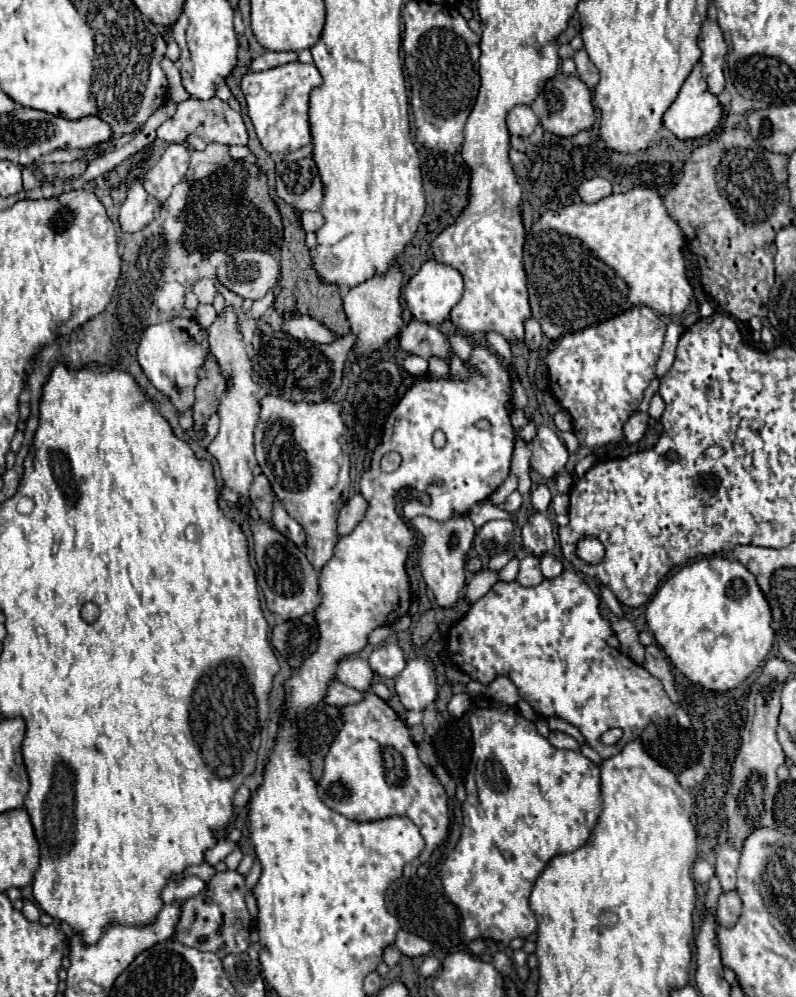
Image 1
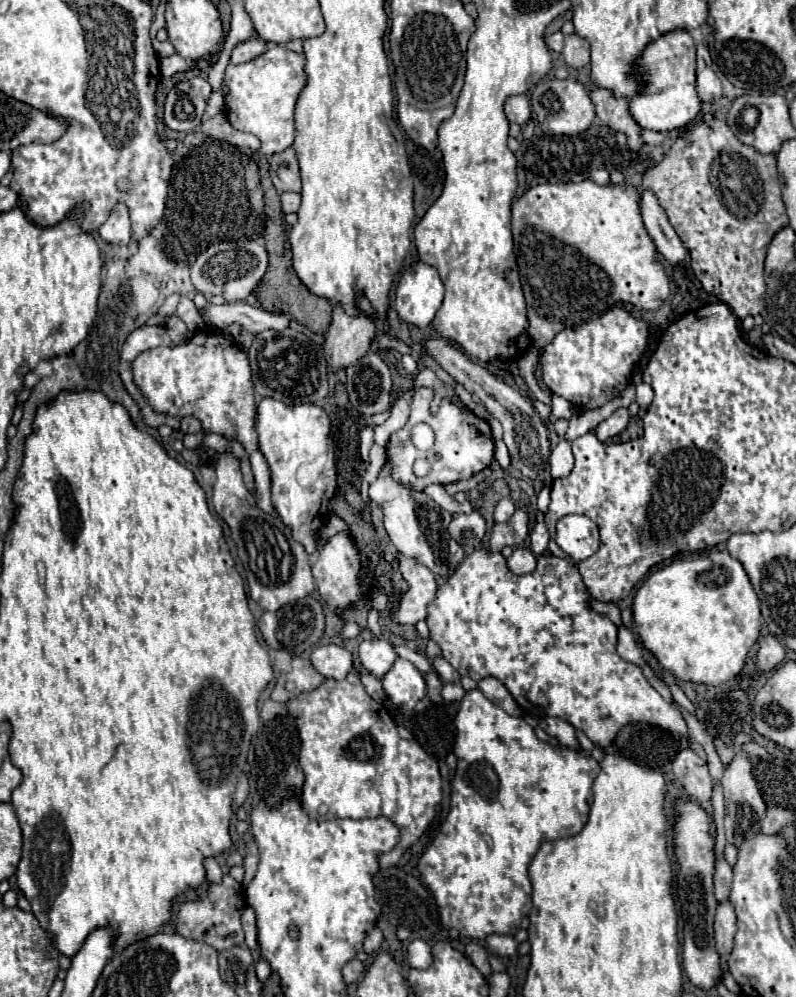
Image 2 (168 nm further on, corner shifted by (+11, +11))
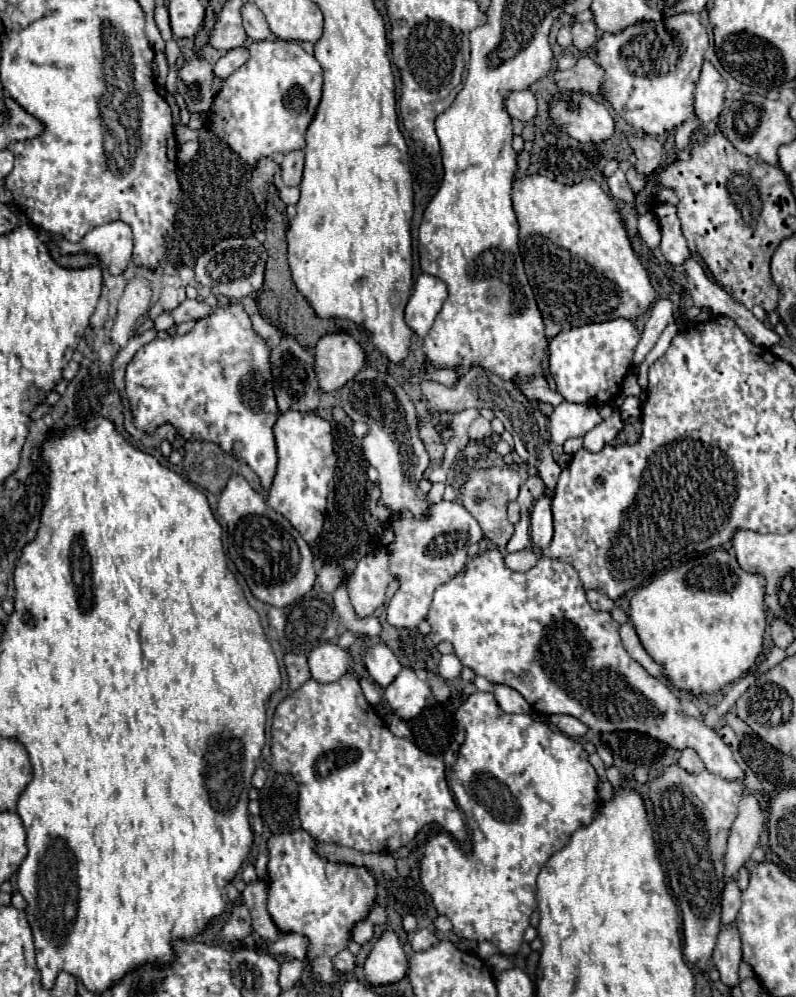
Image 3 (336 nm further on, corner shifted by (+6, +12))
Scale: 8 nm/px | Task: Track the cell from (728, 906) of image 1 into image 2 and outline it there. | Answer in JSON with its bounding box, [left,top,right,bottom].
[714,901,736,973]

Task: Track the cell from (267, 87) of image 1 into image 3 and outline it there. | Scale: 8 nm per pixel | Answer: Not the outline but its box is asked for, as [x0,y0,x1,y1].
[207,38,321,168]

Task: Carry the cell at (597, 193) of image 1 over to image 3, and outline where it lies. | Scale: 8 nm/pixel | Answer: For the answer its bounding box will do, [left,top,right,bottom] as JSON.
[609,170,635,204]

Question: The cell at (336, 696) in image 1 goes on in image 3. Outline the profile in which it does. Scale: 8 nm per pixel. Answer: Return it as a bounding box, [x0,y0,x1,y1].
[283,654,311,690]

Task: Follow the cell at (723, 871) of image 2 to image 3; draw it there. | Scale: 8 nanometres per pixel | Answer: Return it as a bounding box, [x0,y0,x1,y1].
[721,882,741,924]

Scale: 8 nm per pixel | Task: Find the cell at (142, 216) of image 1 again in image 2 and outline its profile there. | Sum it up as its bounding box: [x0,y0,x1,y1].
[100,203,132,243]

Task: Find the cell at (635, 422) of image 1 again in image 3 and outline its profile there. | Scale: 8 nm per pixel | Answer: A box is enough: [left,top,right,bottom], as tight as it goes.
[583,412,623,452]

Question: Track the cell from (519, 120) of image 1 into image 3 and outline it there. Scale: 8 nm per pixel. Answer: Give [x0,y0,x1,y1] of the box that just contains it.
[507,90,537,120]

